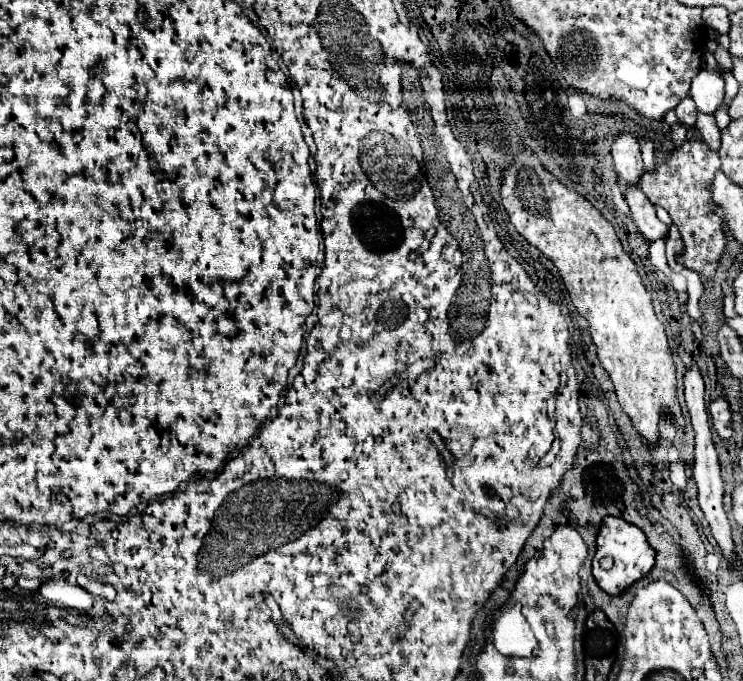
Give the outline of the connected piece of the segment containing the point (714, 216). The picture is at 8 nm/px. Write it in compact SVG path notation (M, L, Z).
M690 138L672 150L656 150L654 154L656 166L652 170L644 170L640 176L640 186L644 194L652 200L652 204L662 206L676 228L680 230L680 238L684 242L684 250L676 256L676 262L698 272L706 280L714 278L720 258L726 250L726 234L724 220L716 212L716 204L712 204L712 180L720 170L718 152L710 150L704 140Z

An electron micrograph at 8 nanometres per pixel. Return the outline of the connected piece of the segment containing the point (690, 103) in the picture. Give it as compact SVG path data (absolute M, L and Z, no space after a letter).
M690 96L684 98L684 100L678 104L678 108L676 108L676 118L678 118L678 122L682 122L686 128L694 126L696 114L698 114L698 110L696 110L696 104L694 104L694 100L692 100Z

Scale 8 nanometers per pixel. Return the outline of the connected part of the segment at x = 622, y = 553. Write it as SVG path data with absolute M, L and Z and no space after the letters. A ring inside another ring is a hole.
M608 516L608 520L602 522L600 534L596 538L596 556L592 560L592 574L594 574L598 586L604 592L608 592L612 596L620 596L634 582L642 580L654 568L654 564L656 564L656 552L648 544L644 532L638 526L634 526L634 524L630 524L630 522L622 520L622 518L616 518L616 516ZM602 556L612 556L614 558L614 566L610 570L604 570L600 566Z

